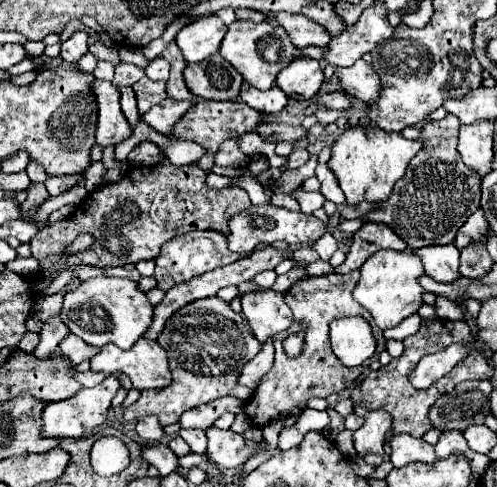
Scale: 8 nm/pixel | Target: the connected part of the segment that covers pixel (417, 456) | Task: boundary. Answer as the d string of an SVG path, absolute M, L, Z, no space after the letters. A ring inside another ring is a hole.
M394 435L392 437L392 453L390 453L390 463L394 467L404 467L408 463L426 463L432 465L438 461L434 447L426 443L424 439L408 437L408 435Z

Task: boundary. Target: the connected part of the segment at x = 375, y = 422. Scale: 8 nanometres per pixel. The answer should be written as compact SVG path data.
M376 409L372 413L366 413L366 421L364 425L354 431L354 447L358 451L358 455L366 455L366 453L376 453L376 455L384 455L384 435L390 429L392 417L388 417L382 409Z

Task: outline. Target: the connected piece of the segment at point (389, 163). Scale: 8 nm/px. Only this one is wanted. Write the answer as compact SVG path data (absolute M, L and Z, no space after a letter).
M350 127L340 133L332 145L330 169L338 177L340 189L346 195L348 207L356 207L362 201L380 203L392 193L398 179L404 177L410 159L420 151L420 143L406 139L402 133L384 131L380 127Z

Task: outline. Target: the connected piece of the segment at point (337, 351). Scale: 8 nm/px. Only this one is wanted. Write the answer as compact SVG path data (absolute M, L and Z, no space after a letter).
M353 316L330 323L330 341L334 355L344 365L362 365L376 351L376 339L368 322Z

